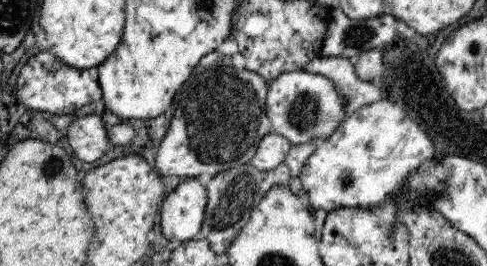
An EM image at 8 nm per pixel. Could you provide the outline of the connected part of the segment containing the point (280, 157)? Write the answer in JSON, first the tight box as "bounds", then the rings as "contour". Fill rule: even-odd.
{"bounds":[250,131,292,171],"contour":[[[271,131],[260,139],[259,147],[250,164],[261,171],[271,171],[285,162],[291,145],[292,143],[286,137]]]}

